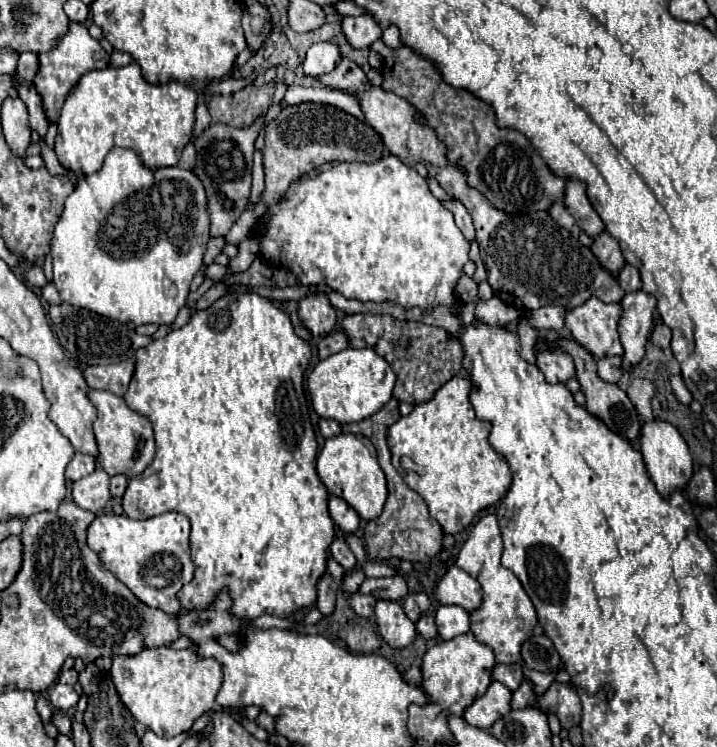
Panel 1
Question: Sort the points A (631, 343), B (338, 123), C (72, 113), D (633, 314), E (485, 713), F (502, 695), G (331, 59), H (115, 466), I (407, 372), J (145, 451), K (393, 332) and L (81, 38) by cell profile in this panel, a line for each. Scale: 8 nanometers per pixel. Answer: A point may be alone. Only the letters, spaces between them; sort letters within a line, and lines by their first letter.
A D
B
C
E F
G
H J
I K
L

